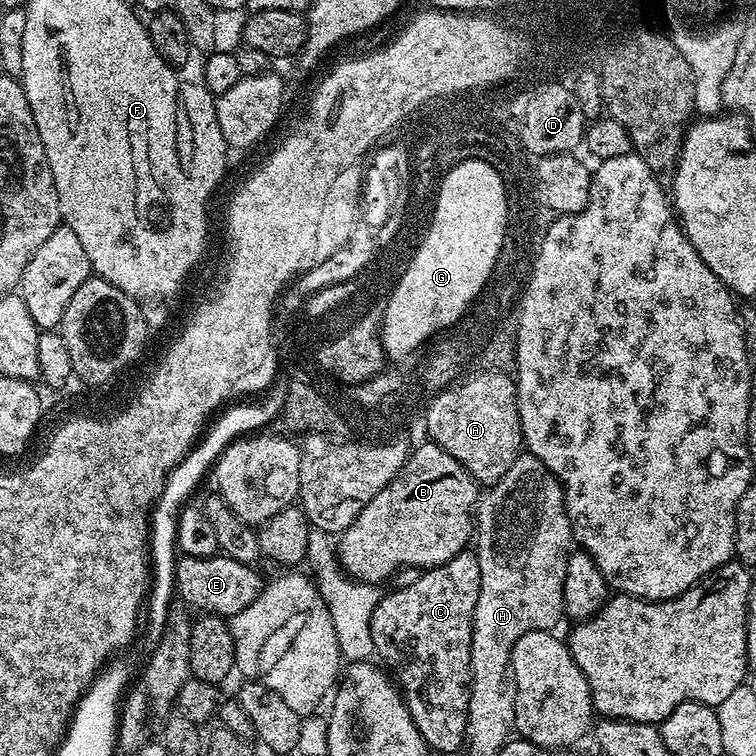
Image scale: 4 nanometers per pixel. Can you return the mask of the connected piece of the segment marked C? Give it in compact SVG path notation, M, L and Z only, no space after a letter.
M465 550L450 558L450 562L421 571L417 576L420 577L410 581L405 588L377 599L370 618L373 653L375 659L394 677L425 745L436 752L456 752L459 748L461 751L466 744L464 731L468 725L468 685L472 682L472 623L474 610L478 606L482 570L475 551Z

